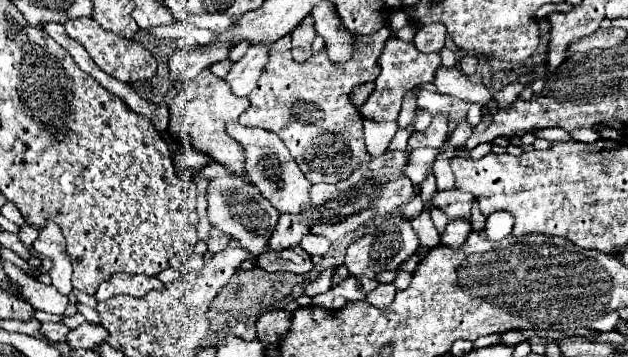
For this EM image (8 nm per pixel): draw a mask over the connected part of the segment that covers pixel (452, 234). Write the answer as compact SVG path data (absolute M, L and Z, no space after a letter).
M451 220L445 228L445 232L441 234L441 244L449 246L449 248L461 248L471 232L471 224L469 220Z

